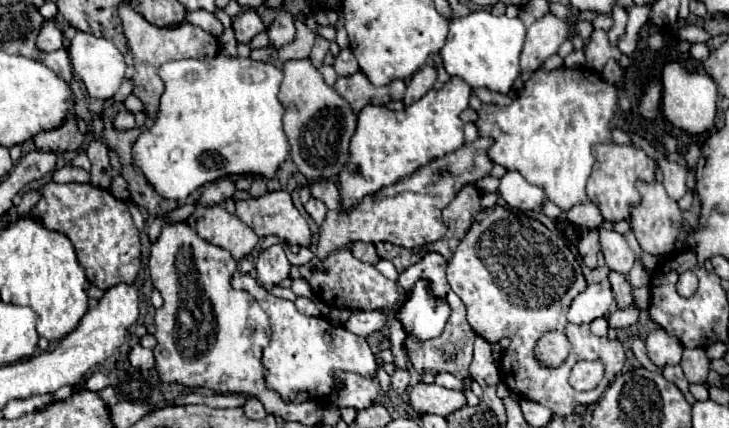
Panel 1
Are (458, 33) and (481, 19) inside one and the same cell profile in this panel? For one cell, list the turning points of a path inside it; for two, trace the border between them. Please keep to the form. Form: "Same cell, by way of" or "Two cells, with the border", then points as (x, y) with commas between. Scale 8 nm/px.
Same cell, by way of (469, 24)

